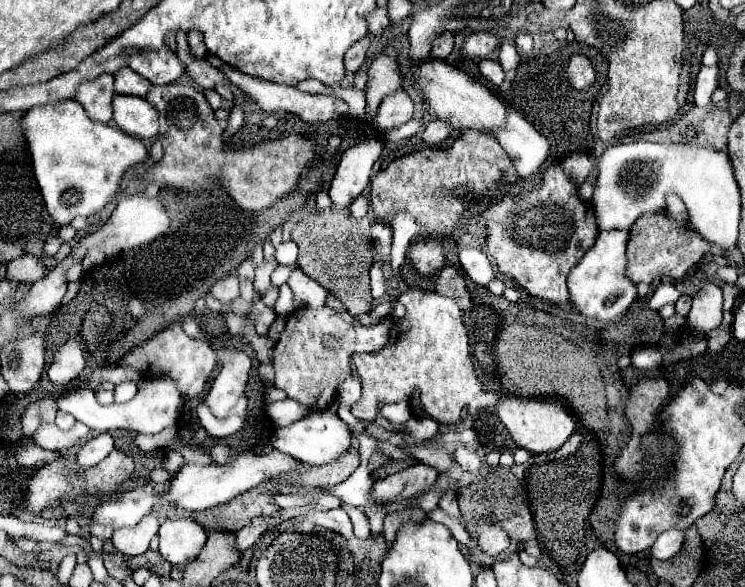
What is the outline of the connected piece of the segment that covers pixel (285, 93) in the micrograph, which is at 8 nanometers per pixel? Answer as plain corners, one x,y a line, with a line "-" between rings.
221,66
221,72
235,84
239,86
245,94
251,96
251,100
261,108
265,110
267,114
271,112
277,112
277,110
285,110
285,112
291,112
291,114
297,114
301,120
305,122
327,122
331,118
339,118
339,116
345,116
347,114
347,104
333,96
333,94
307,94
307,92
299,92
297,88
291,88
291,86
285,86
285,84
277,84
277,82
269,82
269,80
263,80
263,78
255,78
255,76
247,76
239,70
233,70
231,66

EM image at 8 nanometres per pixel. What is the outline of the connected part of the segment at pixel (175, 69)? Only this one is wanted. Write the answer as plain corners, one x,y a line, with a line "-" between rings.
167,46
161,50
135,50
127,66
137,70
151,84
171,84
185,72
183,62
175,52
167,50

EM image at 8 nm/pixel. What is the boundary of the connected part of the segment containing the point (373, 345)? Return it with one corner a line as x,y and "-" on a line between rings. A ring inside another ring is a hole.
299,308
295,310
289,318
287,318
287,326
281,334
281,338
277,340
273,350
272,365
274,367
274,385
283,388
287,392
289,398
297,400
303,408
311,410
311,412
323,412
327,410
329,404
335,404
337,411
339,402
337,402
337,386
347,380
351,376
351,366
349,366
349,356
355,353
353,348
363,346
363,350
357,352
377,352
381,350
381,346
385,346
385,342
389,340
389,330
393,326
391,318
383,318
381,322
373,324
373,326
363,326
359,324
355,318
351,316
339,316
339,322
333,328
333,336
325,336
325,322
321,320
321,312
319,310
309,310
311,314
311,344
307,342
307,308
-
343,330
361,330
361,332
343,332
-
327,342
333,342
335,349
327,347

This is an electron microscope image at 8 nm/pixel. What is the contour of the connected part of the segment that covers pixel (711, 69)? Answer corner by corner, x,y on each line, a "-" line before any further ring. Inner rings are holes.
703,66
701,72
697,74
697,80
695,80
695,92
693,92
693,98
695,98
695,104
705,108
711,104
711,94
719,88
719,82
717,82
717,66

